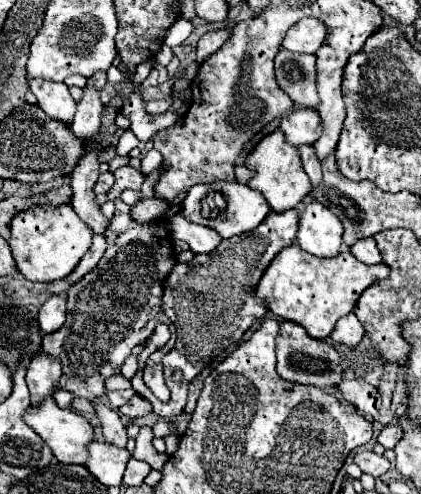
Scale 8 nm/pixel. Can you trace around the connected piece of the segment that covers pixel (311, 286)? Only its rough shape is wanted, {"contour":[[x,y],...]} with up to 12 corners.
{"contour":[[288,245],[256,297],[326,339],[384,263],[320,259]]}

